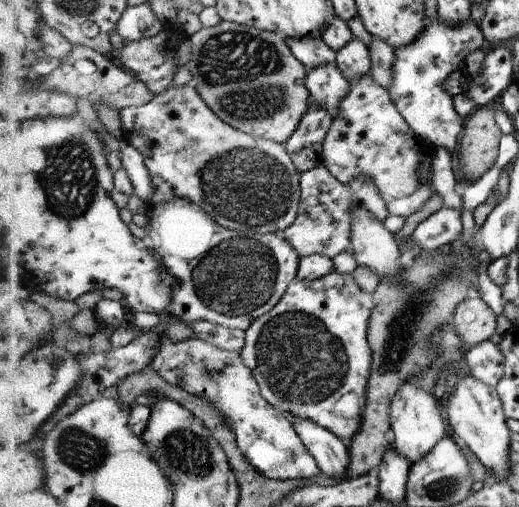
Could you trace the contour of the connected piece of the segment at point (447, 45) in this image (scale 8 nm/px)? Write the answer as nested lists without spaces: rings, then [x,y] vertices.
[[[471,18],[461,25],[445,25],[437,20],[428,24],[415,43],[394,49],[393,79],[388,89],[390,98],[423,143],[445,147],[451,155],[455,152],[459,135],[464,132],[464,123],[455,112],[453,97],[443,85],[453,71],[464,66],[467,55],[486,47],[485,41],[480,26]]]

